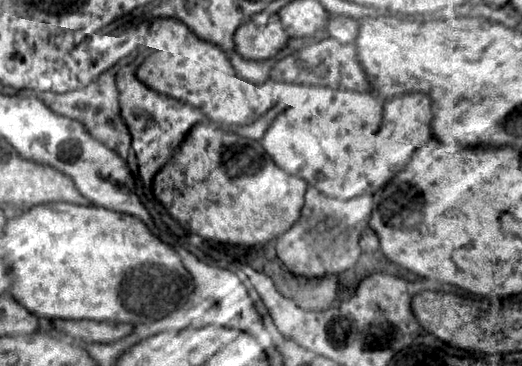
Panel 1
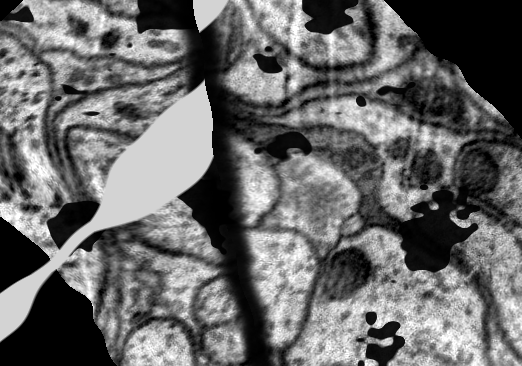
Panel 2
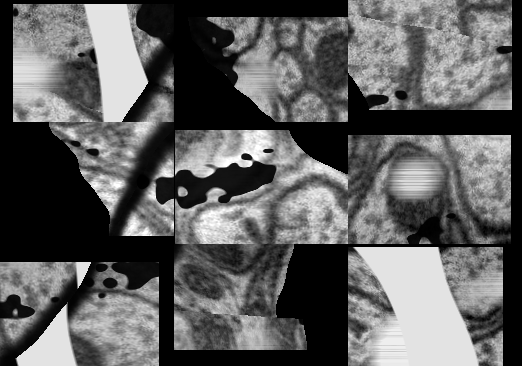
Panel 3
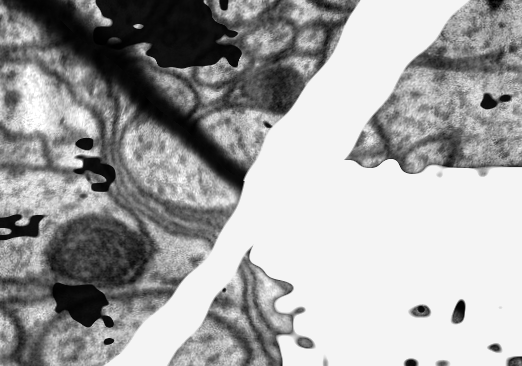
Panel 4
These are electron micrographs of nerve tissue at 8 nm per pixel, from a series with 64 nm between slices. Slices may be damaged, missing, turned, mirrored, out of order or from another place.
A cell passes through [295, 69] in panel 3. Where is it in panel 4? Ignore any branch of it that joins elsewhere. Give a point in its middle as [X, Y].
[268, 40]

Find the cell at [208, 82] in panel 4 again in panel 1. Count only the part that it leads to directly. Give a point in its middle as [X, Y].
[262, 36]

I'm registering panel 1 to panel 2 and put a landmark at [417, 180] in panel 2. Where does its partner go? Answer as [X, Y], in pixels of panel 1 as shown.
[376, 320]

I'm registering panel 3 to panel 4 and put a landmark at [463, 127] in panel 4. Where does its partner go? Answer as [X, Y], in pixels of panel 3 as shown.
[452, 12]

